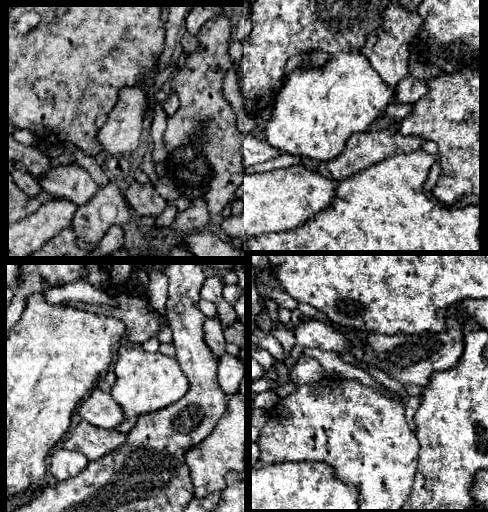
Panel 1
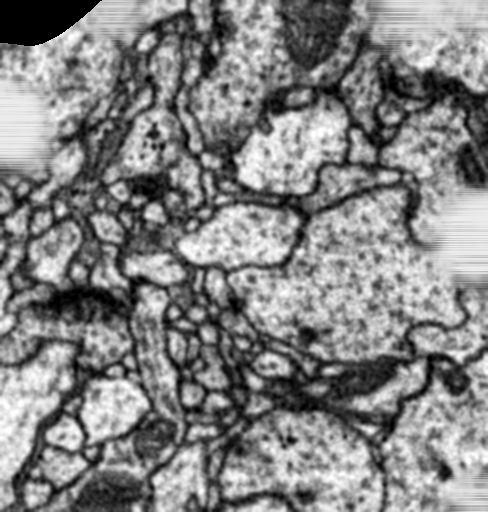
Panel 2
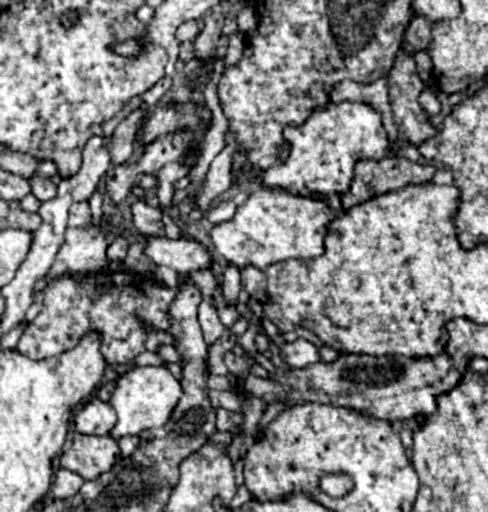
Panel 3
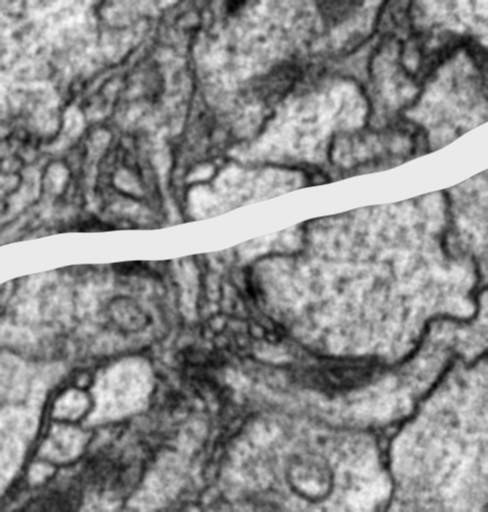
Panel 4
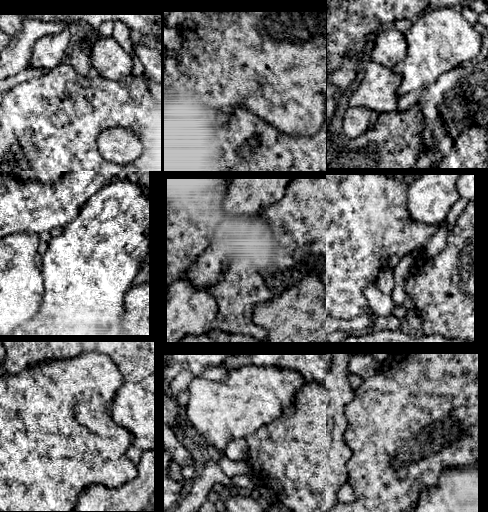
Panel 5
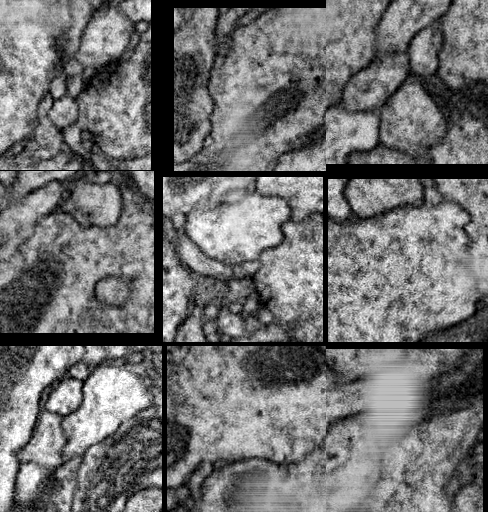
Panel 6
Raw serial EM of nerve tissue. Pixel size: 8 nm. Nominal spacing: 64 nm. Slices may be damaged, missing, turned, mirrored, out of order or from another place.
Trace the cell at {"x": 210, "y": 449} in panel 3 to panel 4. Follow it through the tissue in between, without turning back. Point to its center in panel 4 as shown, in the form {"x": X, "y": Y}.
{"x": 164, "y": 479}

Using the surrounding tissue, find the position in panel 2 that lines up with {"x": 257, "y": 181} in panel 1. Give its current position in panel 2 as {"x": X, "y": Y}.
{"x": 233, "y": 214}

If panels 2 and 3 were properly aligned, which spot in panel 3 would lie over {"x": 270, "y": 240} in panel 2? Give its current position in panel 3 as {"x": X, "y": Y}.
{"x": 306, "y": 229}

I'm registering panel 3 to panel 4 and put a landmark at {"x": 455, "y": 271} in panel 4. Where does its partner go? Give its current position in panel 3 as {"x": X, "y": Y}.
{"x": 473, "y": 274}

